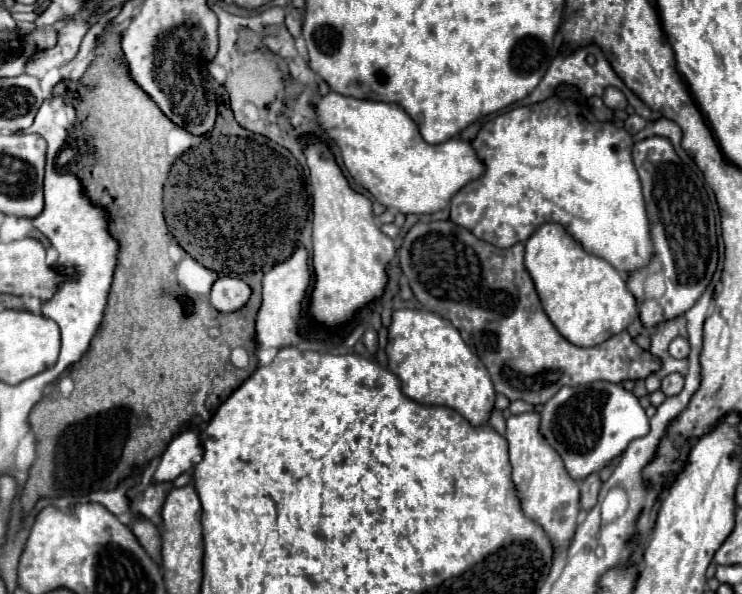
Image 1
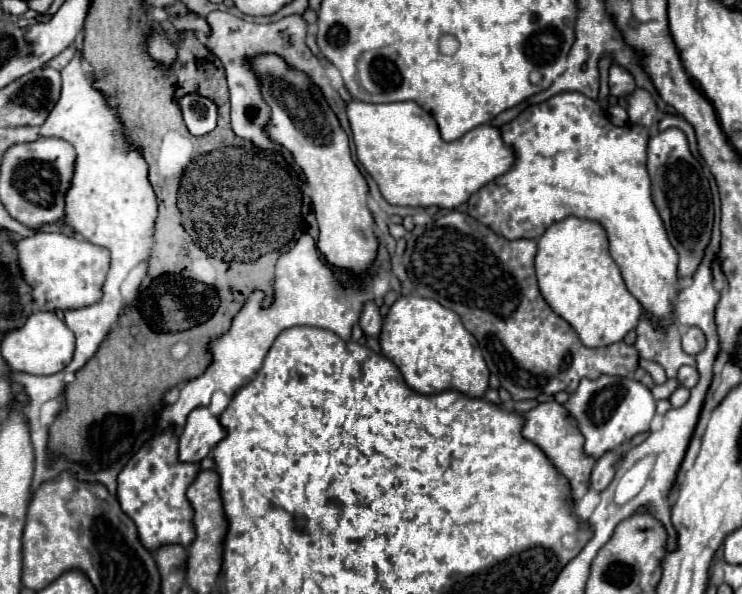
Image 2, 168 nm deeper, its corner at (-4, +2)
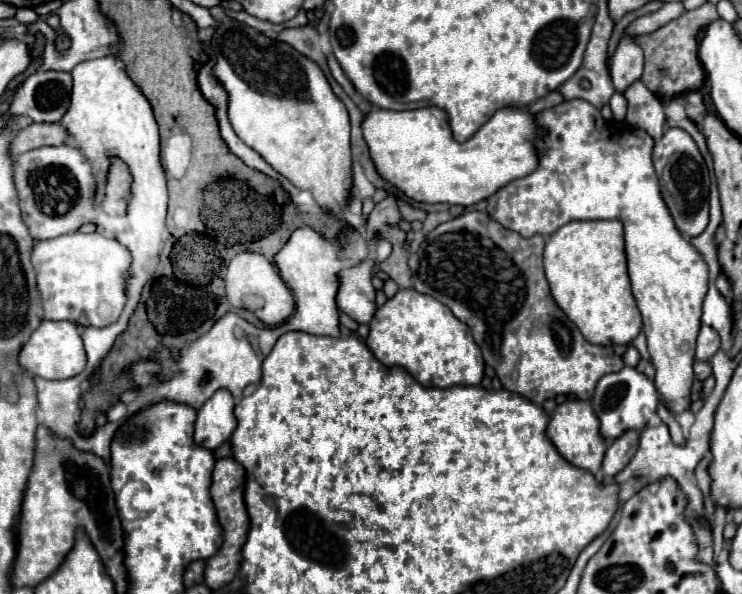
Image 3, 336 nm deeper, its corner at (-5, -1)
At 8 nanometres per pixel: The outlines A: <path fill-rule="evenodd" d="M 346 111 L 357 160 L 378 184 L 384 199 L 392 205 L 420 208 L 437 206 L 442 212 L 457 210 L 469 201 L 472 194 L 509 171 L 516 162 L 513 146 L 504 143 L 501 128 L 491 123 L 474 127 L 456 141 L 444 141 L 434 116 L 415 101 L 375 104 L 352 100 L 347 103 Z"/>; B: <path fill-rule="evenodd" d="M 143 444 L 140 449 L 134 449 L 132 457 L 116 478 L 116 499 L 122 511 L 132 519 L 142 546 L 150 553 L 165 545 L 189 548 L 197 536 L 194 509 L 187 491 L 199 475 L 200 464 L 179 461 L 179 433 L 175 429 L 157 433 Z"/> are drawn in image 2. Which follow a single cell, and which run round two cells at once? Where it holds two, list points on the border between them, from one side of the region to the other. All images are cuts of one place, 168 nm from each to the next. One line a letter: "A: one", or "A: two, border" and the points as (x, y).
A: one
B: one

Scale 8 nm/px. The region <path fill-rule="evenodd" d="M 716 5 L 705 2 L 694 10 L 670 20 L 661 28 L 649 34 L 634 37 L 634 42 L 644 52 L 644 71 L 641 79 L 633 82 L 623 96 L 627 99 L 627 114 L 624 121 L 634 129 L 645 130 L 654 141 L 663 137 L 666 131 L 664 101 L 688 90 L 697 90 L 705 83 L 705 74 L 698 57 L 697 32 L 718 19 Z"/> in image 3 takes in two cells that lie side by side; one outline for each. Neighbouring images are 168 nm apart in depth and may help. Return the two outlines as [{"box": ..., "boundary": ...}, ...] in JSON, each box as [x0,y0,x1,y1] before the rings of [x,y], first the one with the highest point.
[{"box":[634,2,718,101],"boundary":[[[705,2],[694,10],[686,10],[684,14],[670,20],[661,28],[649,34],[634,37],[634,42],[644,52],[644,71],[641,81],[653,94],[668,101],[688,90],[697,90],[705,83],[705,74],[698,57],[697,32],[718,19],[716,5]]]},{"box":[623,79,666,141],"boundary":[[[641,79],[633,82],[623,96],[627,99],[627,114],[624,121],[634,129],[645,130],[654,141],[666,131],[664,100],[653,94]]]}]

